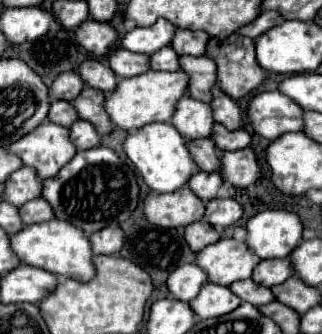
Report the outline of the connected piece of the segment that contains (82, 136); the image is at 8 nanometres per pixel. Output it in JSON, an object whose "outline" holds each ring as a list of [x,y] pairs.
{"outline":[[[74,121],[70,125],[70,141],[76,145],[76,149],[90,149],[100,145],[100,135],[94,131],[94,125],[86,121]]]}

